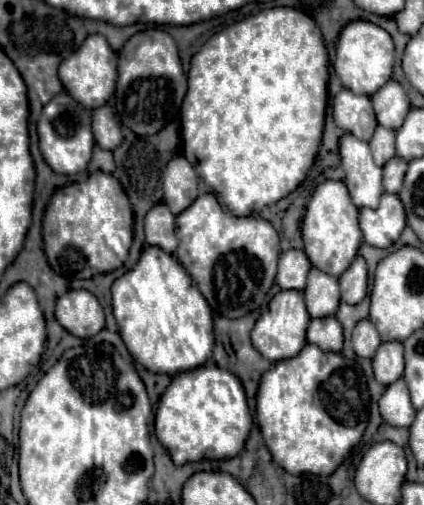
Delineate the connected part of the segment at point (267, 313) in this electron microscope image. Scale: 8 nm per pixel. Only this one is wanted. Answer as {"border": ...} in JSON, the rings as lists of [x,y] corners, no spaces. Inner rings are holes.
{"border":[[[280,290],[278,294],[274,294],[274,298],[268,302],[266,310],[256,320],[254,330],[252,330],[252,344],[270,362],[278,362],[278,360],[296,356],[302,350],[302,346],[306,344],[308,322],[310,322],[310,316],[306,312],[302,292],[298,292],[298,290]]]}

